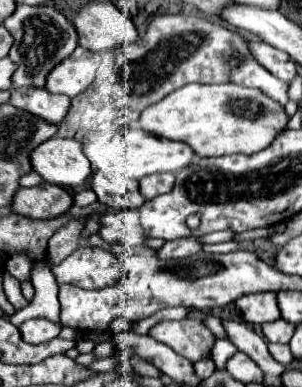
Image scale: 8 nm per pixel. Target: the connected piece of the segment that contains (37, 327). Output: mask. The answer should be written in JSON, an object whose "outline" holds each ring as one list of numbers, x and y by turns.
{"outline":[[44,318,26,320,20,324,18,330,20,330,24,342,28,342,28,344,42,344,42,342,48,342,60,334,60,326,50,320,44,320]]}

